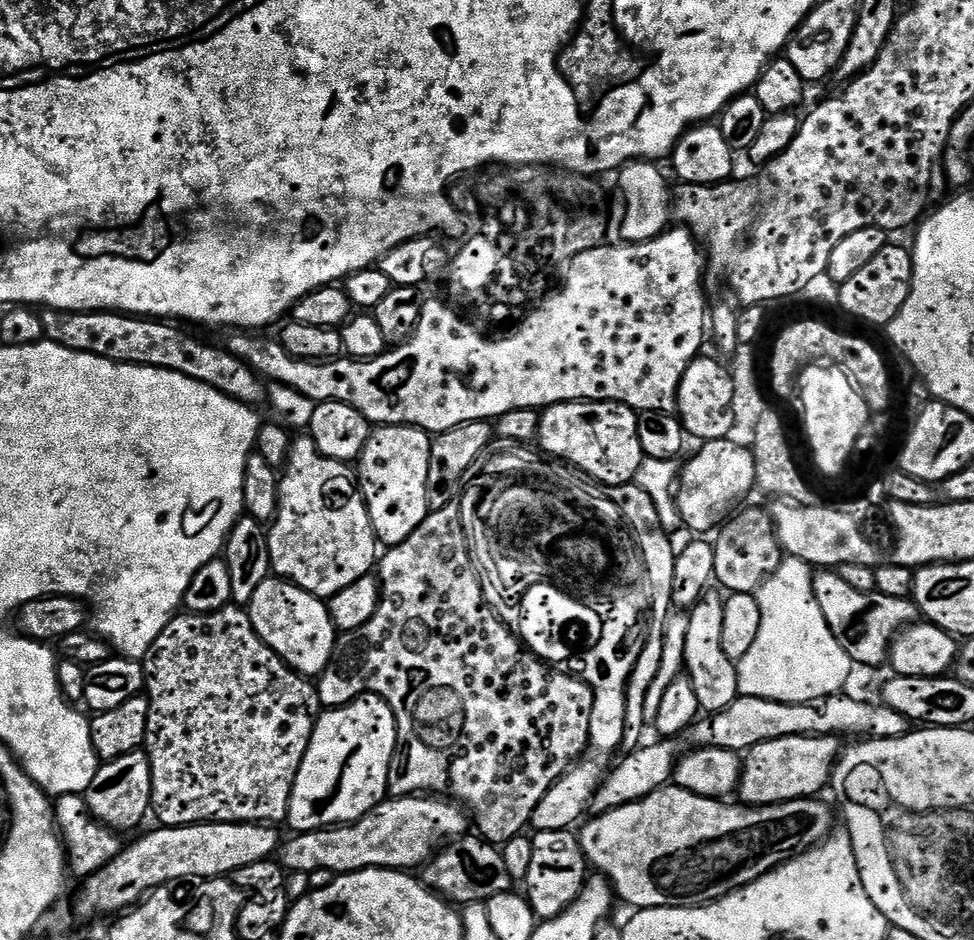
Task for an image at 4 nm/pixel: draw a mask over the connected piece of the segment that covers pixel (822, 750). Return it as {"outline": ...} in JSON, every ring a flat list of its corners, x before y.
{"outline":[[790,736,762,742,758,746,749,748,742,760,740,787,738,789,739,799,748,806,763,806,819,797,823,793,820,791,829,787,832,770,836,766,841,751,841,741,835,736]]}

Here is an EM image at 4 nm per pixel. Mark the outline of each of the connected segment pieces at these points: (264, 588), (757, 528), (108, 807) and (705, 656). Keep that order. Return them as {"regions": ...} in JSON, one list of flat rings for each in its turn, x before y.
{"regions":[[[269,578,254,590,254,598,247,604,246,611,262,642,285,660,288,667,309,678,319,678,324,673,336,645,338,629,321,597,312,596,287,580]],[[741,507,735,515,725,520,714,536,714,580,717,585,721,584,721,589,728,588,729,593,755,593,764,579,778,570,780,561,786,556,784,549,780,547,771,511,767,507,746,507]],[[137,750,130,754,122,754,122,758,105,760,100,765,98,774,94,774,94,782,90,782,88,791,83,793,93,818,108,828,125,830,136,828,147,816,152,807,152,771,148,761,148,753]],[[709,591,700,603,687,613,689,630,686,633,683,665,690,682,694,682,694,694,698,694,701,709,708,714,721,712,740,695,736,664,730,658,726,658,726,650,722,650,722,610,725,597,719,591,715,591]]]}

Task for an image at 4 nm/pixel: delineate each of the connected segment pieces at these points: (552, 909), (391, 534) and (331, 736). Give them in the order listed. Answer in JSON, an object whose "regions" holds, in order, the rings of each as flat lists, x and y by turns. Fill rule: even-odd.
{"regions":[[[546,830,532,836,534,855,530,858,530,874,523,883,528,887,526,895,534,914,541,921,554,918,575,902,590,875,590,865,584,859,579,835,575,831]],[[386,424,369,435,358,461,358,483,368,507,372,529,381,545,406,542,406,538,410,538,410,534,414,534,428,517,432,441,429,433,408,424]],[[365,694,356,697,341,708,321,711,313,723,310,746,306,746,302,766,296,775,288,807,287,827,292,827,291,831,298,833,352,824,372,808,377,808,388,796,390,762,395,754,396,719,390,706,381,696]]]}

